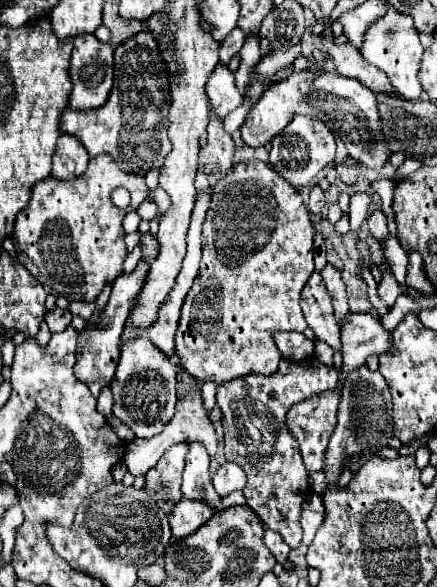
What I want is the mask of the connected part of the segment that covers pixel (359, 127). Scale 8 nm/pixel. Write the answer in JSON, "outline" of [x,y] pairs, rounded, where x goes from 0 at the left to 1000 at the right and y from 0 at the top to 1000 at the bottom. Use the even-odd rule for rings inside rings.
{"outline":[[[691,119],[673,123],[664,133],[622,143],[600,167],[577,181],[572,194],[563,198],[563,208],[554,211],[554,239],[572,252],[595,252],[613,245],[632,228],[650,221],[650,215],[664,211],[668,198],[714,198],[732,201],[751,218],[783,235],[783,242],[796,252],[796,262],[842,283],[842,286],[874,286],[892,266],[892,245],[879,239],[879,228],[870,225],[870,194],[865,194],[865,167],[851,153],[842,153],[819,136],[778,129],[769,123],[746,119]]]}

